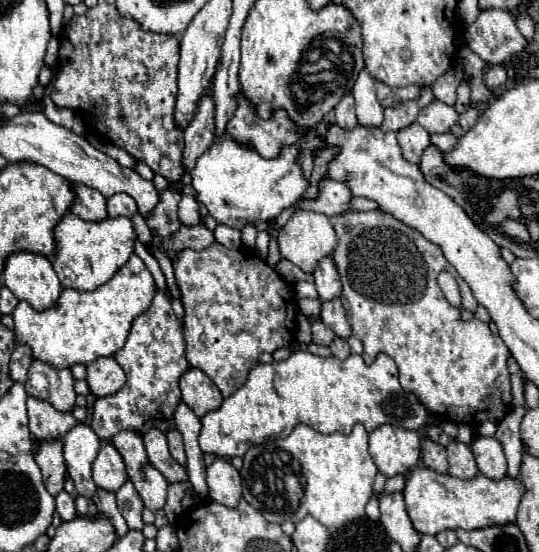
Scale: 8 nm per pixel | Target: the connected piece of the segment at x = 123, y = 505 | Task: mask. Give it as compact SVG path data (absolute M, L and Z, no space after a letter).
M128 480L118 492L116 492L116 500L118 500L118 510L124 516L126 524L132 530L142 530L144 522L142 522L142 498L138 498L138 492L134 490L134 484Z

